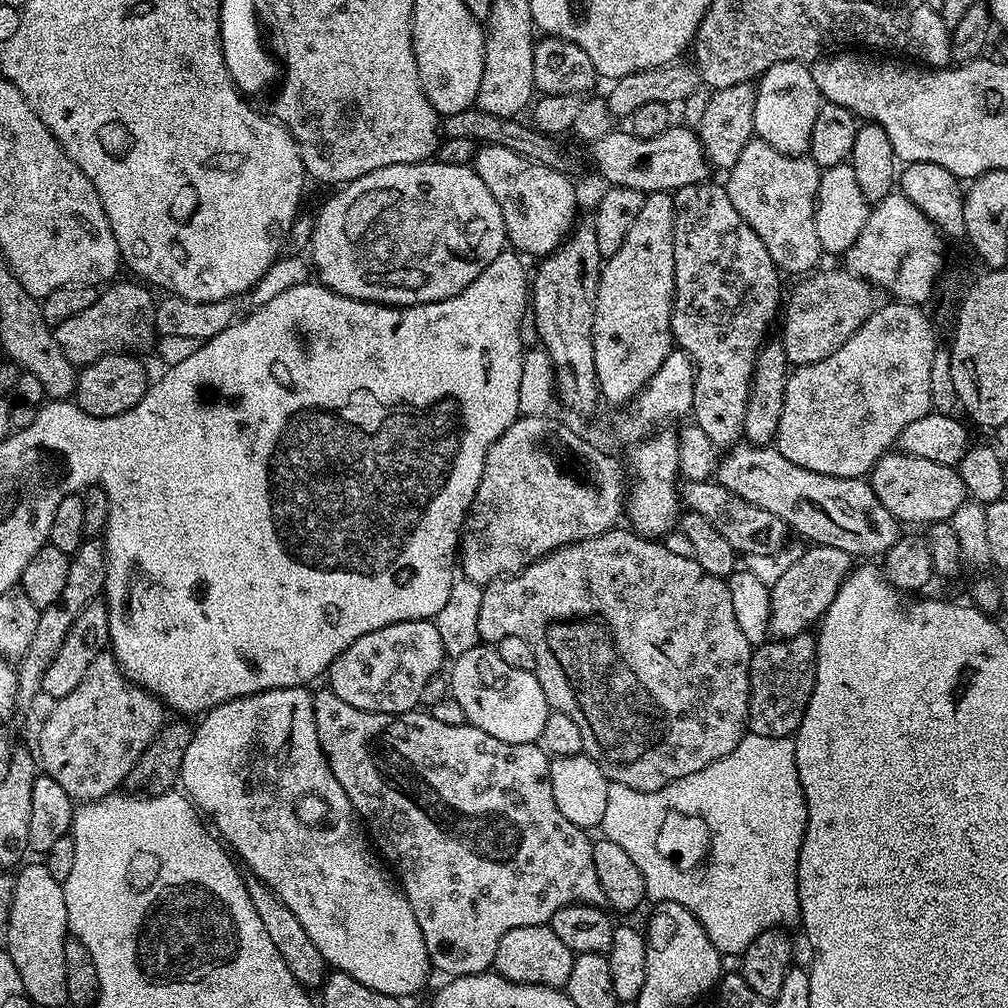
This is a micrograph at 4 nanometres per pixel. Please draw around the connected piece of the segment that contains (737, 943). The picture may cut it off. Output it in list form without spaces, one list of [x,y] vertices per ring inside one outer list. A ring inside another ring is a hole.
[[[745,734],[738,742],[738,746],[734,746],[734,750],[729,756],[718,762],[710,762],[710,766],[698,770],[698,774],[686,774],[686,778],[678,778],[674,782],[670,782],[670,786],[666,786],[662,790],[639,792],[630,786],[609,783],[602,832],[610,842],[618,842],[618,846],[622,846],[622,850],[626,850],[626,854],[630,854],[634,866],[638,866],[638,870],[642,870],[644,891],[649,901],[665,900],[666,902],[678,902],[678,906],[686,906],[686,910],[690,910],[690,914],[694,914],[694,918],[698,918],[698,922],[706,930],[710,942],[721,954],[728,955],[729,952],[730,955],[739,957],[748,949],[750,942],[754,942],[754,938],[758,938],[758,934],[762,934],[766,929],[788,926],[784,924],[797,923],[800,920],[798,858],[807,821],[806,802],[802,794],[802,786],[798,782],[795,739],[791,736],[762,738]]]

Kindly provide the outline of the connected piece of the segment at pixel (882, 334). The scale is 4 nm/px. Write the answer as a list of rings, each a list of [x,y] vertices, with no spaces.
[[[900,301],[885,303],[883,308],[879,308],[874,315],[866,318],[866,322],[862,322],[859,330],[846,342],[842,342],[842,346],[838,346],[838,350],[834,350],[834,354],[822,358],[820,362],[801,364],[789,375],[786,399],[782,402],[782,410],[786,414],[786,419],[778,422],[774,441],[774,447],[782,454],[782,458],[790,458],[790,462],[794,462],[794,466],[802,466],[814,474],[826,474],[842,479],[864,478],[871,473],[872,467],[876,465],[881,456],[897,443],[904,428],[931,411],[930,375],[938,343],[934,340],[932,324],[924,311],[926,310],[921,305]]]

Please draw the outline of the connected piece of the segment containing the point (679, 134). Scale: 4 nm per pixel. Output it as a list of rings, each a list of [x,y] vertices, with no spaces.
[[[669,126],[665,132],[649,140],[639,140],[631,131],[613,130],[591,145],[596,168],[608,179],[609,185],[629,188],[645,194],[649,192],[675,193],[678,188],[703,184],[709,179],[710,165],[700,145],[699,135],[691,127]]]

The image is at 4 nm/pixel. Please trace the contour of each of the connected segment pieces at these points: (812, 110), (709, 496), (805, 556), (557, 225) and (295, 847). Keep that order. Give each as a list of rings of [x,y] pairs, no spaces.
[[[799,60],[778,62],[767,68],[755,85],[754,133],[774,150],[787,156],[802,156],[810,146],[810,130],[814,130],[814,118],[822,97],[812,77],[811,67]]]
[[[712,480],[702,482],[687,481],[679,489],[683,507],[694,514],[702,514],[726,542],[735,548],[737,553],[748,556],[772,556],[784,544],[784,539],[790,536],[790,529],[787,524],[778,518],[778,514],[770,514],[770,510],[762,510],[762,506],[754,506],[746,502],[746,498],[738,498],[730,490]]]
[[[825,544],[808,546],[776,581],[771,581],[769,633],[776,638],[787,638],[796,636],[799,632],[809,631],[832,605],[853,567],[853,557],[845,550]]]
[[[494,144],[481,147],[476,152],[474,167],[478,178],[486,182],[486,190],[494,194],[498,210],[502,210],[507,243],[517,253],[525,257],[543,258],[555,252],[567,240],[578,217],[576,188],[567,180],[569,177],[565,173],[538,165],[522,154]]]
[[[304,686],[271,688],[253,696],[240,696],[236,700],[227,700],[225,704],[220,704],[217,708],[203,713],[201,720],[204,721],[200,725],[198,723],[195,725],[190,746],[186,746],[186,758],[182,758],[180,784],[188,799],[211,821],[214,828],[216,823],[215,831],[222,837],[223,843],[235,853],[239,863],[245,869],[248,867],[255,879],[261,880],[274,894],[278,894],[278,898],[282,898],[282,902],[286,902],[286,906],[290,906],[290,910],[294,910],[294,918],[302,922],[302,930],[306,930],[306,934],[310,934],[310,942],[318,946],[325,965],[331,966],[337,972],[350,974],[350,978],[362,982],[362,986],[370,986],[370,990],[375,992],[397,998],[412,996],[415,992],[423,990],[424,983],[428,980],[428,972],[430,973],[426,942],[422,942],[422,930],[418,926],[418,918],[414,918],[414,910],[407,896],[394,879],[393,873],[386,867],[385,861],[370,843],[370,837],[360,817],[352,808],[350,798],[346,798],[346,790],[342,790],[338,778],[334,778],[326,762],[324,751],[318,742],[318,730],[314,722],[313,693],[308,691],[309,689]]]

